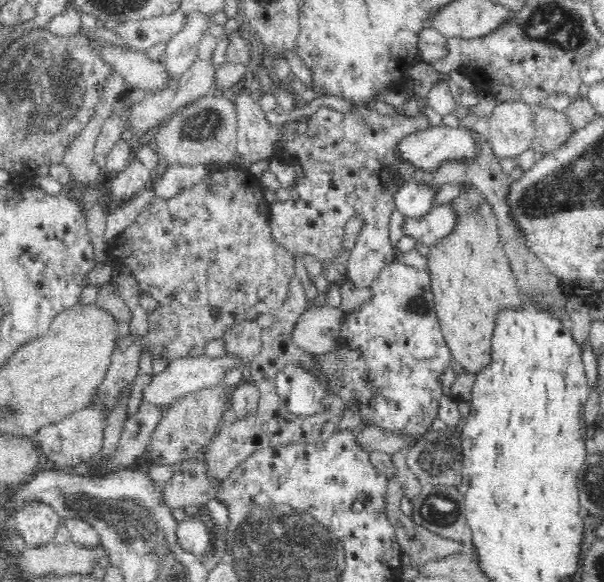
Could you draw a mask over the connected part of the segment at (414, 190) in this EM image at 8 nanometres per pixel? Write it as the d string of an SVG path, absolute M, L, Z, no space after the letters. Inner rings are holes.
M415 180L403 183L393 193L394 209L401 215L415 219L427 215L433 207L437 189L429 187L426 183L419 183Z

